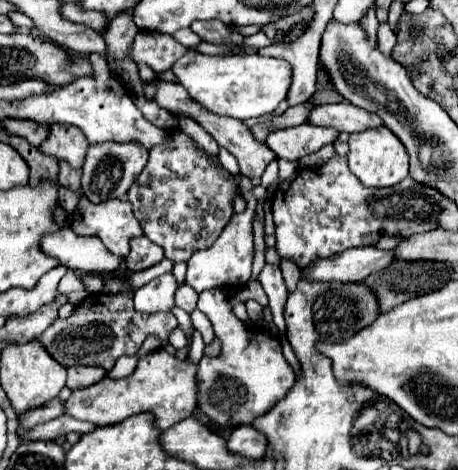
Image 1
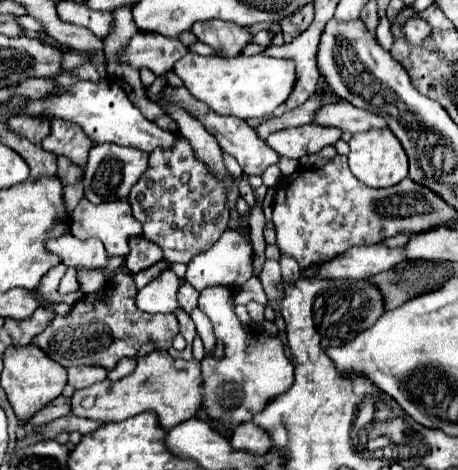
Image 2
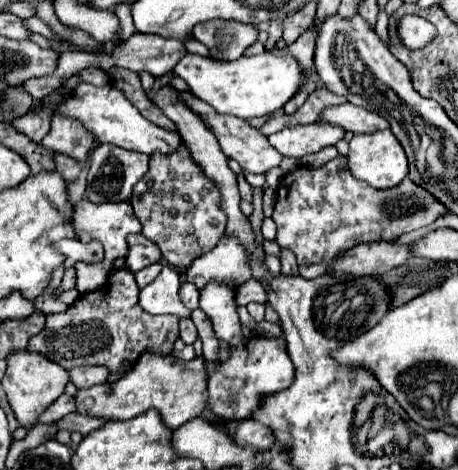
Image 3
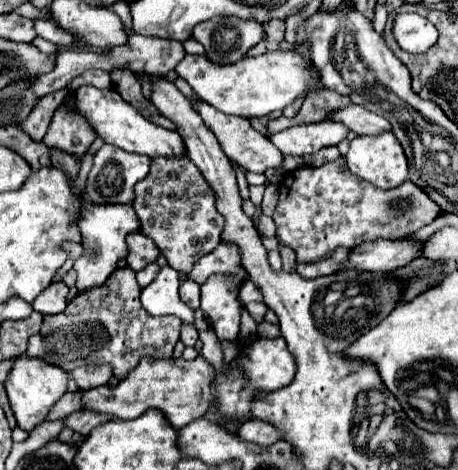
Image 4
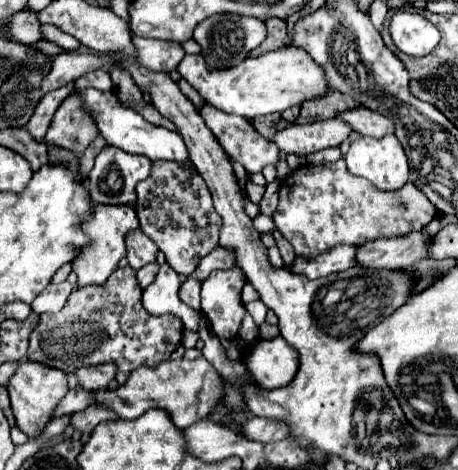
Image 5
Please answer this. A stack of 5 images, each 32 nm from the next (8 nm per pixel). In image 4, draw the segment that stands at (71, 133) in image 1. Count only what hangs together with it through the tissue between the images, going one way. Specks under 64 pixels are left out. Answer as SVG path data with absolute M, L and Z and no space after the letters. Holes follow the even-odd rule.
M66 100L54 112L52 124L44 136L44 144L48 144L48 148L60 148L82 158L94 138L96 132L90 122L84 120L84 116L80 116L78 112L74 112L72 104L68 104Z

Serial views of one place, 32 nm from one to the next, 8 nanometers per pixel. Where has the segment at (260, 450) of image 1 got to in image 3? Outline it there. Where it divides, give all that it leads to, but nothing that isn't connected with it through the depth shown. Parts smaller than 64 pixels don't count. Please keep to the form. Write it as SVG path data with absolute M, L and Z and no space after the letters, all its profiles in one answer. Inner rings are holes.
M248 418L248 420L240 422L234 440L240 446L254 446L260 450L268 450L276 442L276 436L274 436L272 428L266 428L264 424Z

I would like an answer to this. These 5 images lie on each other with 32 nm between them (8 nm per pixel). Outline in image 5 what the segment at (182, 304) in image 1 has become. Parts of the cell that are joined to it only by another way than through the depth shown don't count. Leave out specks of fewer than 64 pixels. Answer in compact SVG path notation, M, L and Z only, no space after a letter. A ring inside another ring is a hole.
M192 276L184 280L184 284L180 286L180 300L184 304L188 304L194 310L200 310L200 280L194 280Z

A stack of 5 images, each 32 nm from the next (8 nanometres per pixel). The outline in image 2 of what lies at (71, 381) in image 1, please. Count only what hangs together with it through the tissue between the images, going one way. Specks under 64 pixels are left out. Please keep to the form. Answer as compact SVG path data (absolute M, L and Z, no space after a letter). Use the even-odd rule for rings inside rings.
M92 366L92 368L68 368L68 384L72 384L76 390L80 388L88 388L96 382L106 380L108 370L100 368L100 366Z

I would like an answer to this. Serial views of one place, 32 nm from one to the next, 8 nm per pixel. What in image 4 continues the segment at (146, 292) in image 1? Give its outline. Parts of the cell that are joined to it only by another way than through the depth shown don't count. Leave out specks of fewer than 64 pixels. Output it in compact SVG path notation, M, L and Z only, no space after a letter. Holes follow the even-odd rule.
M162 266L156 280L142 290L140 296L142 306L152 316L172 314L178 316L184 324L194 326L194 310L180 300L178 288L180 288L180 274L170 266Z

